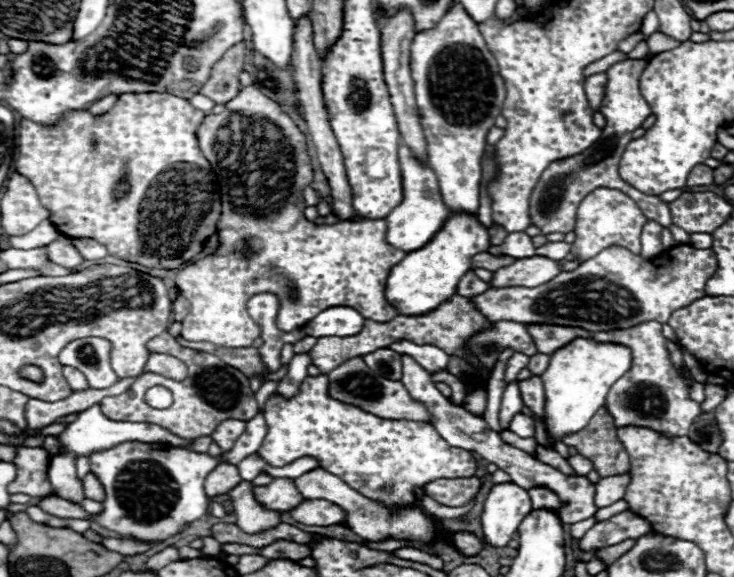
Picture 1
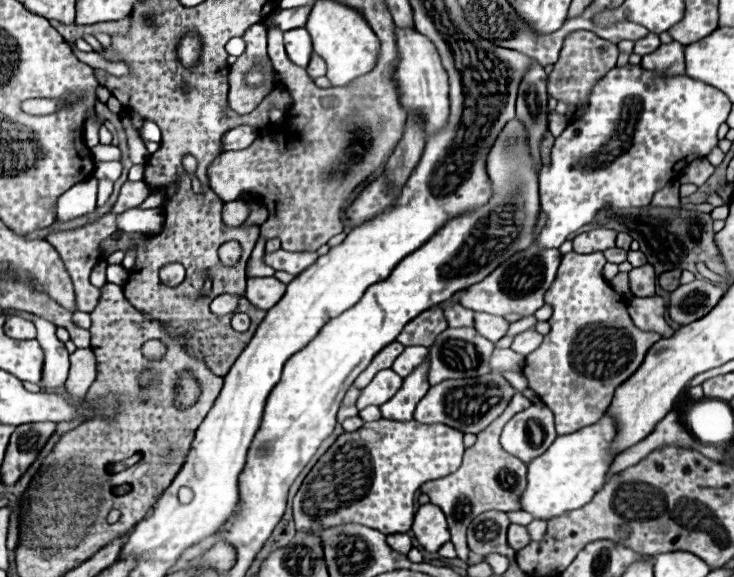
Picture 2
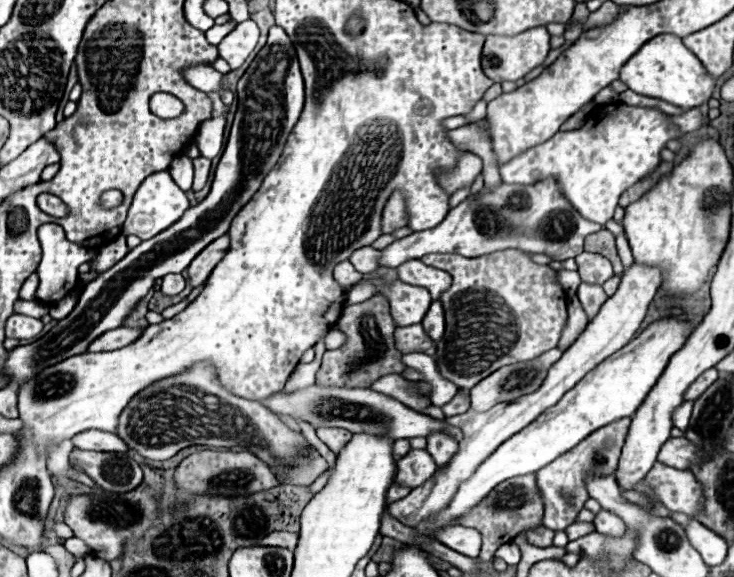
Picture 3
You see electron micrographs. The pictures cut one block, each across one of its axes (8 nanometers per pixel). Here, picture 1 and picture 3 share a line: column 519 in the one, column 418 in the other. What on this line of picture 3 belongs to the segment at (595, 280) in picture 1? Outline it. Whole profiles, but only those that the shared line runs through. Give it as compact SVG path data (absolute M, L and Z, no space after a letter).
M364 276L364 280L374 282L376 290L388 298L390 314L398 326L410 326L422 322L432 304L428 290L418 290L418 286L406 286L404 282L396 280L388 288L382 288L382 282L370 276Z

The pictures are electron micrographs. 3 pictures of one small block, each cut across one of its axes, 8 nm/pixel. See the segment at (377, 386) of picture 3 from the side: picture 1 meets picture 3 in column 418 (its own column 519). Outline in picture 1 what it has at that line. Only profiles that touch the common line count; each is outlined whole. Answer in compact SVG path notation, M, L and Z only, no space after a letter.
M508 384L502 394L502 406L500 406L500 426L504 430L508 430L510 420L514 418L514 414L518 414L522 410L522 406L524 406L524 402L520 398L518 384Z

